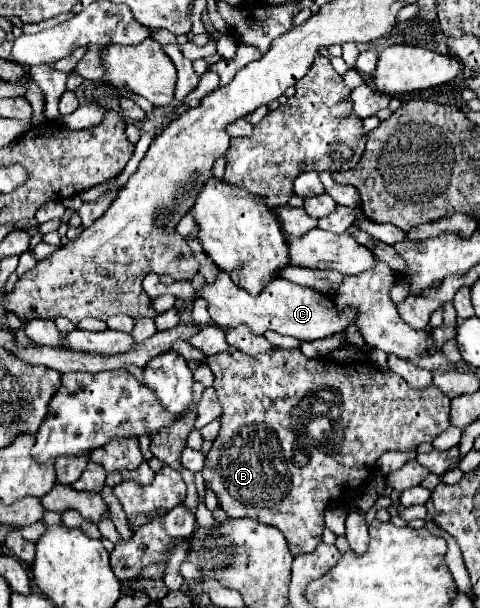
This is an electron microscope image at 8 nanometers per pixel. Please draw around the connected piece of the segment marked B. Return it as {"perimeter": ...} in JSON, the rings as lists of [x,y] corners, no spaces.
{"perimeter":[[[227,348],[207,358],[207,366],[215,374],[223,414],[219,436],[205,460],[203,478],[217,494],[227,516],[253,518],[279,528],[293,556],[315,550],[325,528],[325,508],[331,502],[353,498],[343,494],[359,492],[375,460],[385,450],[415,450],[421,442],[433,442],[451,426],[451,398],[439,388],[433,384],[423,390],[411,388],[399,374],[383,372],[365,362],[339,364],[329,358],[307,358],[299,348],[275,348],[257,356]]]}

